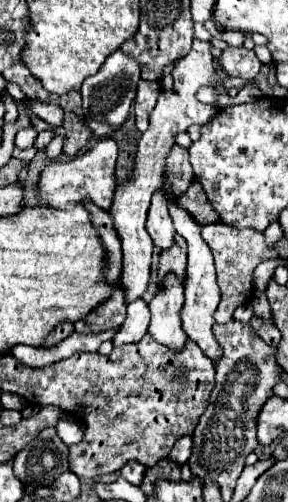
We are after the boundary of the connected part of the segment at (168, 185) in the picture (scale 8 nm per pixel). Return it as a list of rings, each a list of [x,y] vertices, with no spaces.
[[[175,144],[165,160],[165,182],[161,186],[161,190],[165,192],[165,198],[169,202],[177,200],[191,186],[193,180],[195,180],[195,174],[189,162],[189,152]]]

